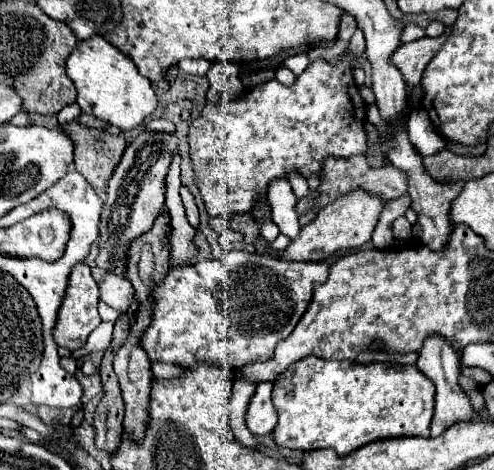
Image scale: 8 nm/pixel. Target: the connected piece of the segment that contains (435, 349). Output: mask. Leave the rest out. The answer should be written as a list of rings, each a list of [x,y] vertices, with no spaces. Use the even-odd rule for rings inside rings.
[[[427,337],[425,345],[419,351],[417,367],[437,387],[435,415],[433,415],[433,421],[431,421],[431,437],[441,435],[445,429],[449,429],[455,423],[473,421],[477,417],[477,413],[471,409],[473,405],[469,401],[469,395],[465,395],[465,391],[459,385],[459,353],[453,347],[449,347],[449,343],[445,343],[445,339],[441,339],[441,337]]]

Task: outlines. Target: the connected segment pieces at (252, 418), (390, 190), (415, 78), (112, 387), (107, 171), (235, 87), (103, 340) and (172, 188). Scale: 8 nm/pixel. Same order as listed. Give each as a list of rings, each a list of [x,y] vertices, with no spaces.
[[[271,381],[257,383],[257,391],[249,403],[247,427],[253,435],[269,435],[277,423],[277,411],[271,403]]]
[[[353,155],[353,157],[327,157],[321,165],[321,185],[317,191],[309,191],[307,197],[301,197],[297,199],[297,205],[295,205],[295,211],[297,215],[303,215],[305,211],[309,209],[321,209],[325,205],[329,205],[331,201],[335,201],[337,197],[353,191],[353,189],[365,189],[365,191],[373,191],[375,195],[381,195],[385,197],[387,201],[389,199],[395,199],[395,197],[401,197],[407,193],[407,181],[405,181],[405,175],[401,171],[397,171],[395,167],[391,167],[391,163],[385,163],[383,167],[379,169],[373,169],[367,165],[367,159],[365,155]]]
[[[447,25],[443,35],[435,37],[435,39],[427,39],[427,37],[421,37],[417,41],[411,41],[411,43],[405,43],[397,49],[397,53],[391,55],[391,63],[403,73],[403,79],[405,83],[411,87],[411,85],[417,85],[427,63],[433,59],[433,55],[437,55],[437,51],[443,47],[443,43],[449,39],[453,31],[453,25]]]
[[[107,349],[101,361],[101,379],[105,397],[101,399],[97,413],[95,413],[95,445],[107,453],[115,453],[119,449],[119,443],[123,439],[123,427],[121,427],[121,411],[123,411],[123,399],[117,375],[113,371],[113,355],[115,351]]]
[[[75,121],[67,125],[67,131],[75,147],[77,171],[81,171],[81,175],[103,193],[125,153],[123,135],[101,135],[99,129],[85,129]]]
[[[213,63],[211,65],[211,69],[207,71],[207,79],[211,83],[207,91],[209,105],[219,105],[223,95],[229,95],[231,99],[235,99],[243,93],[239,71],[241,71],[239,63]]]
[[[103,321],[103,323],[89,335],[85,347],[73,351],[71,357],[73,357],[73,359],[83,359],[83,357],[87,357],[87,355],[91,355],[91,353],[95,353],[95,351],[105,351],[107,345],[111,343],[111,331],[113,331],[113,323]]]
[[[179,157],[173,159],[171,163],[171,171],[169,171],[169,179],[167,179],[167,207],[171,211],[171,223],[173,223],[173,251],[171,257],[175,261],[185,261],[189,257],[195,255],[193,249],[193,235],[195,229],[189,225],[187,217],[185,217],[185,207],[181,203],[181,195],[179,195],[179,187],[181,187],[181,179],[179,179]]]

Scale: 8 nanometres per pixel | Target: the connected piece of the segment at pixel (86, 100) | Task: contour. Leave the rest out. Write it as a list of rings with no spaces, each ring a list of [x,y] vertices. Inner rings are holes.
[[[105,37],[79,41],[77,49],[67,59],[67,75],[75,83],[77,103],[83,113],[95,115],[109,127],[119,127],[123,133],[141,125],[157,109],[157,97],[151,83],[139,75],[127,55],[121,55]]]

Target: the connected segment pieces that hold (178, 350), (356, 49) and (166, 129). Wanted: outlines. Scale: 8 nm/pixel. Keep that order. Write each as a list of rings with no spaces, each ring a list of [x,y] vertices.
[[[229,251],[223,259],[171,267],[165,273],[165,283],[161,283],[161,287],[153,287],[151,291],[153,323],[149,323],[145,335],[141,335],[141,347],[145,347],[153,363],[173,363],[179,367],[209,363],[241,369],[249,363],[269,361],[275,345],[283,341],[299,323],[311,301],[313,283],[323,283],[327,269],[327,263],[283,261],[271,255],[247,251]]]
[[[357,29],[357,31],[353,33],[353,37],[351,37],[351,41],[349,41],[349,51],[351,51],[351,55],[355,55],[355,57],[365,51],[365,37],[363,37],[363,31],[361,31],[361,29]]]
[[[155,119],[149,121],[145,124],[146,129],[149,131],[159,131],[163,133],[174,133],[175,132],[175,125],[166,119]]]

